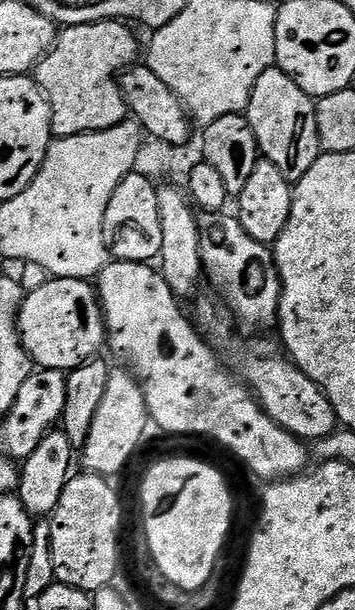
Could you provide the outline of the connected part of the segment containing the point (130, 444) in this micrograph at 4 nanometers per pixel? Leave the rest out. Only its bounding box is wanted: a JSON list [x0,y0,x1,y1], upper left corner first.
[81,367,149,478]

